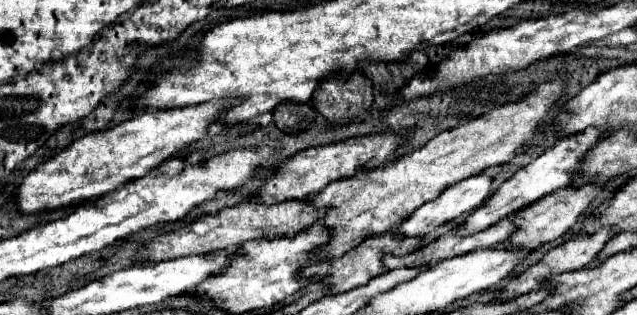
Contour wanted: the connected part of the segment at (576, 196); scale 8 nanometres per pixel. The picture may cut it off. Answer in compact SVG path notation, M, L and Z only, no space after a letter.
M585 184L581 188L559 188L553 194L545 196L543 200L537 200L535 204L515 212L511 216L511 222L515 224L515 232L511 234L511 238L507 242L503 242L505 246L511 248L527 248L527 250L537 250L539 246L543 246L545 242L551 242L559 236L563 236L569 228L575 226L577 218L585 212L585 208L591 204L591 200L599 194L601 186L593 186L593 184Z

